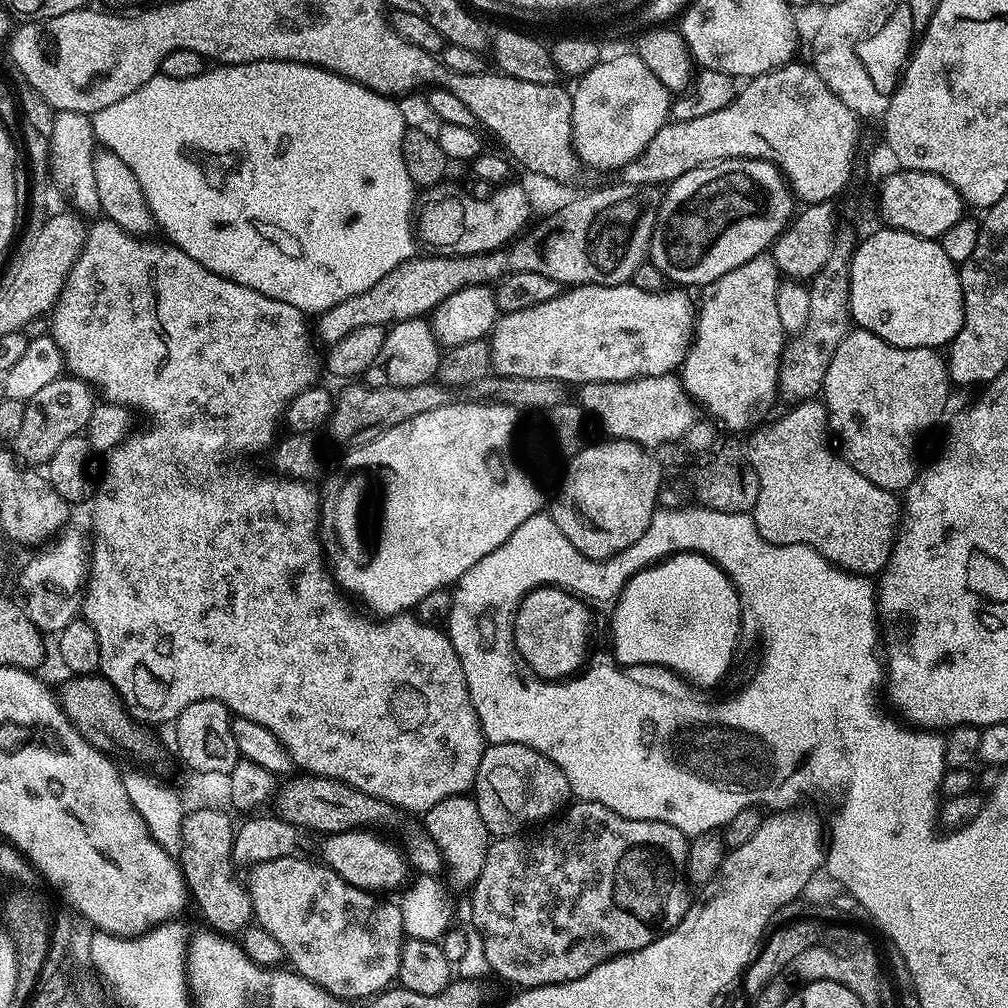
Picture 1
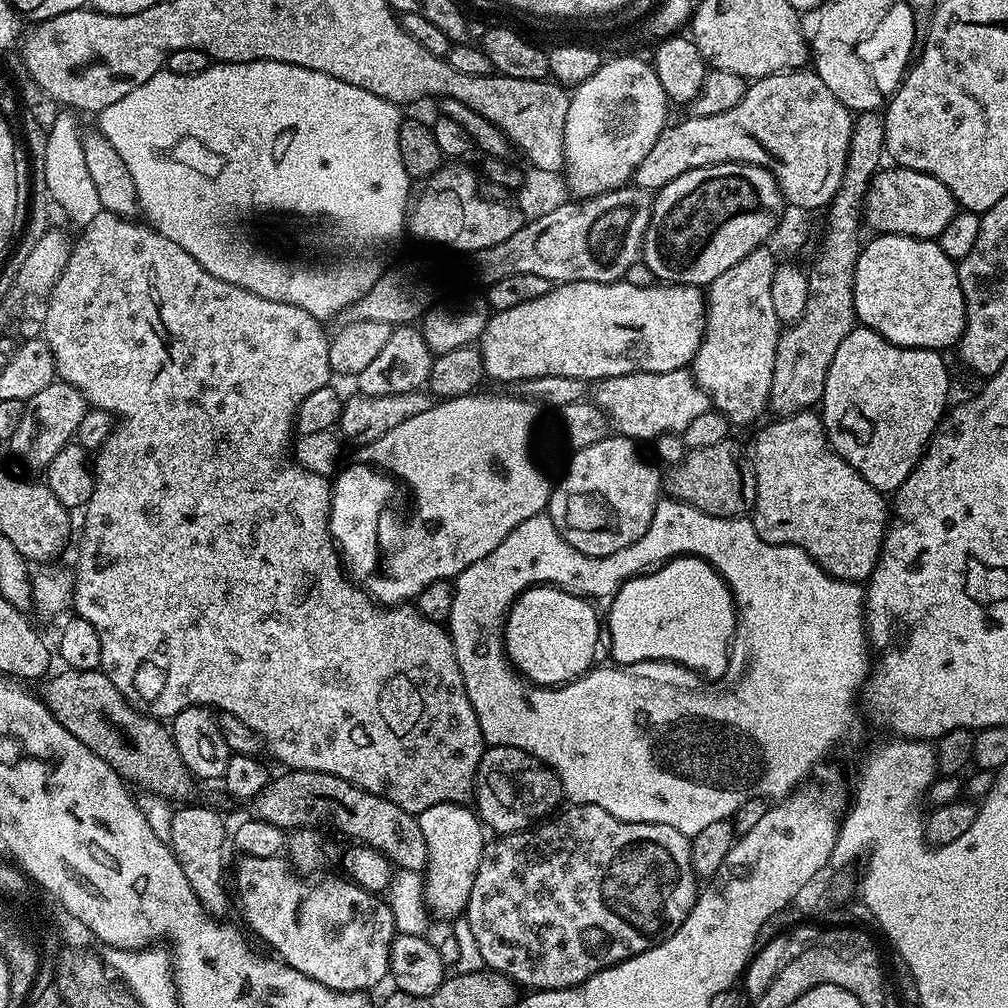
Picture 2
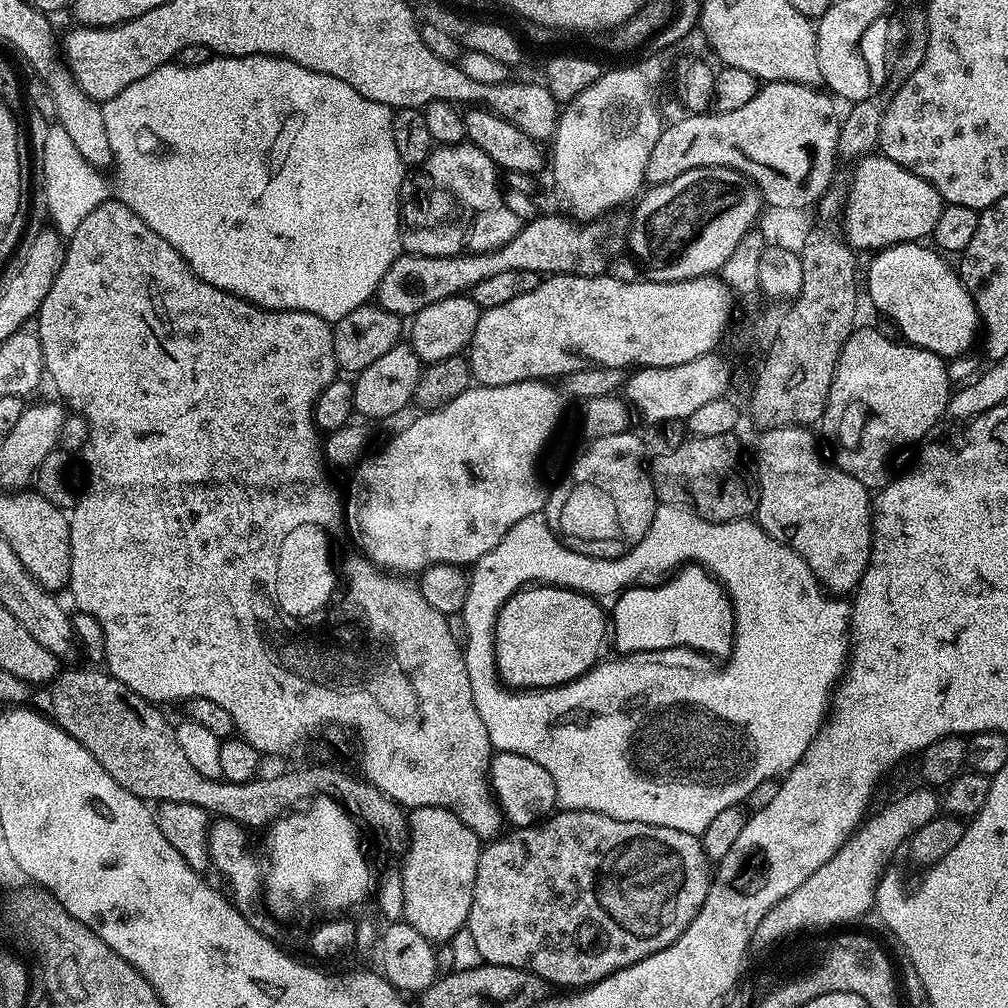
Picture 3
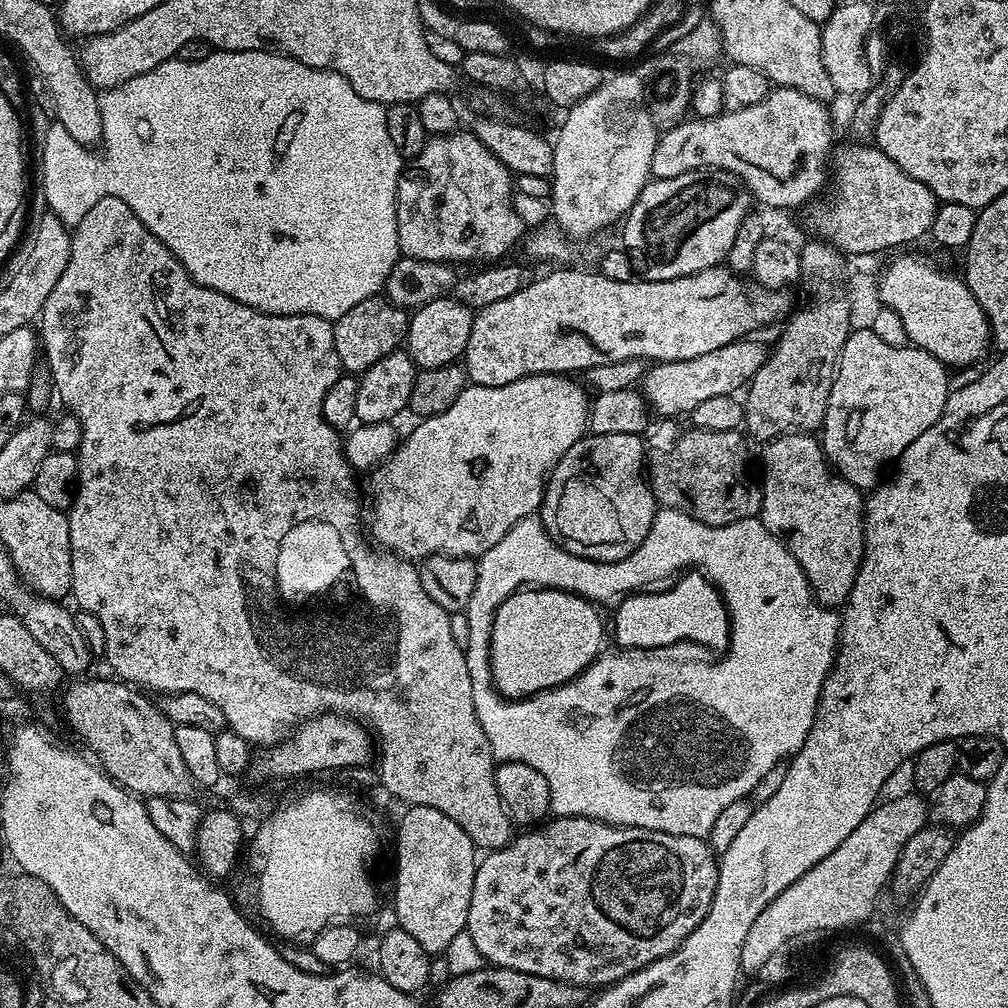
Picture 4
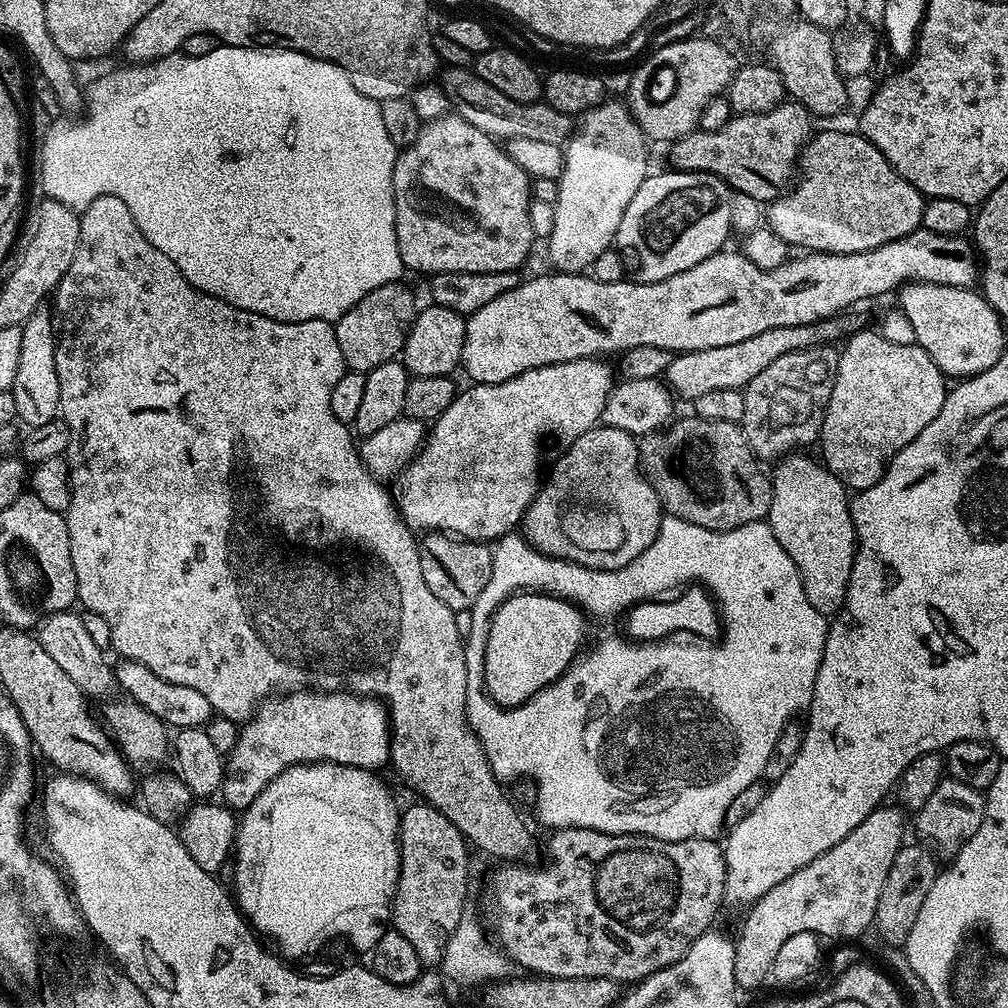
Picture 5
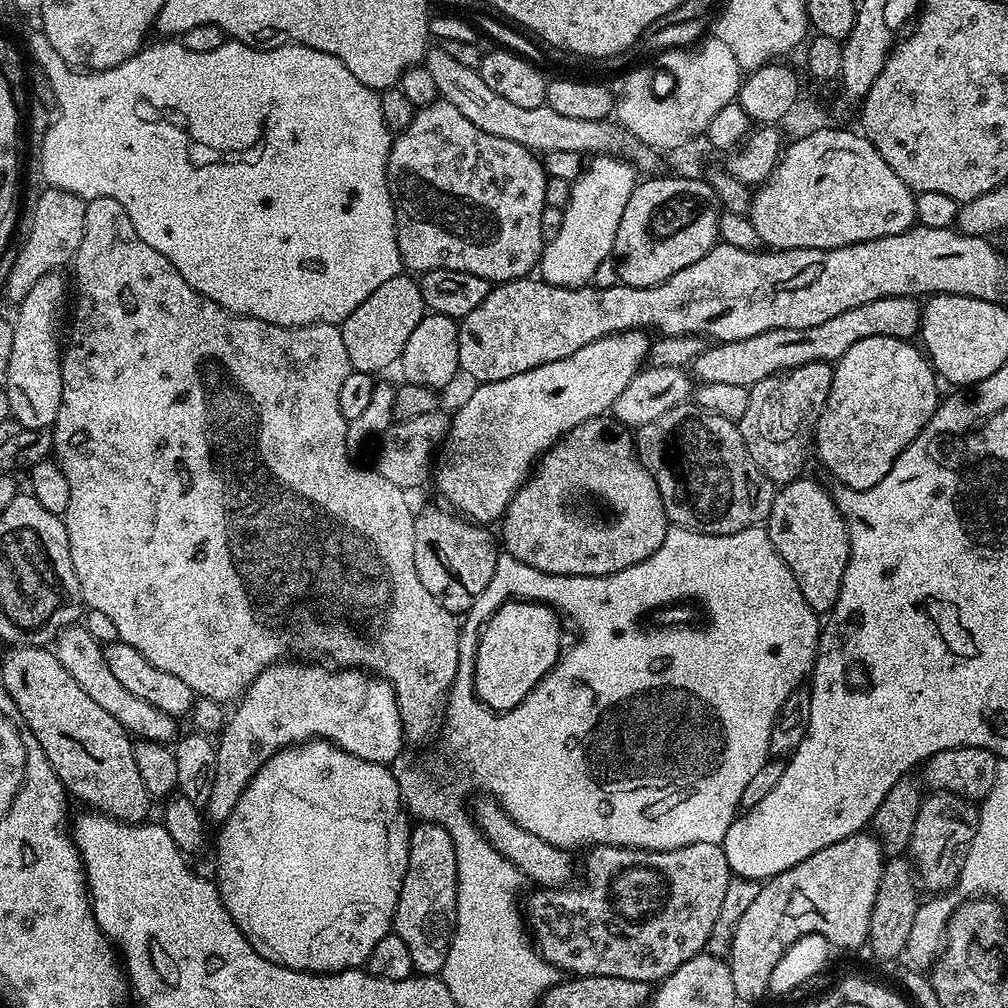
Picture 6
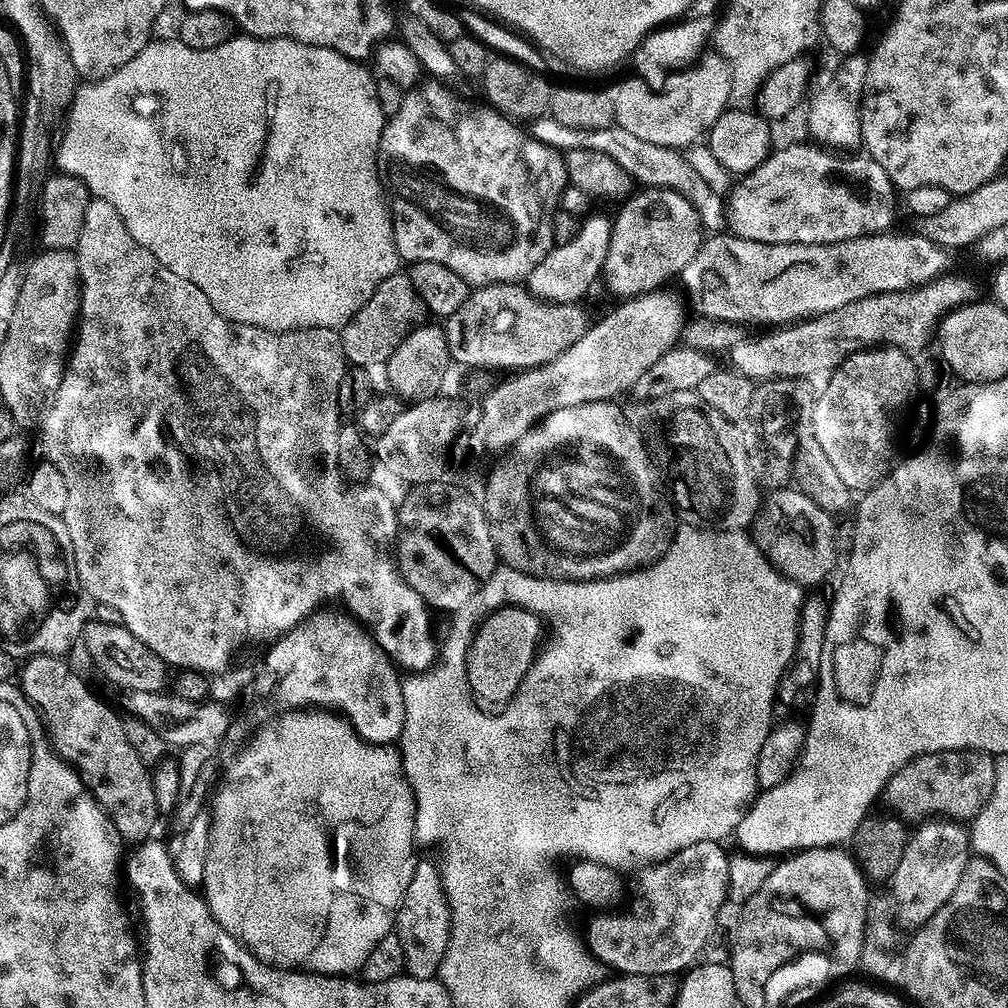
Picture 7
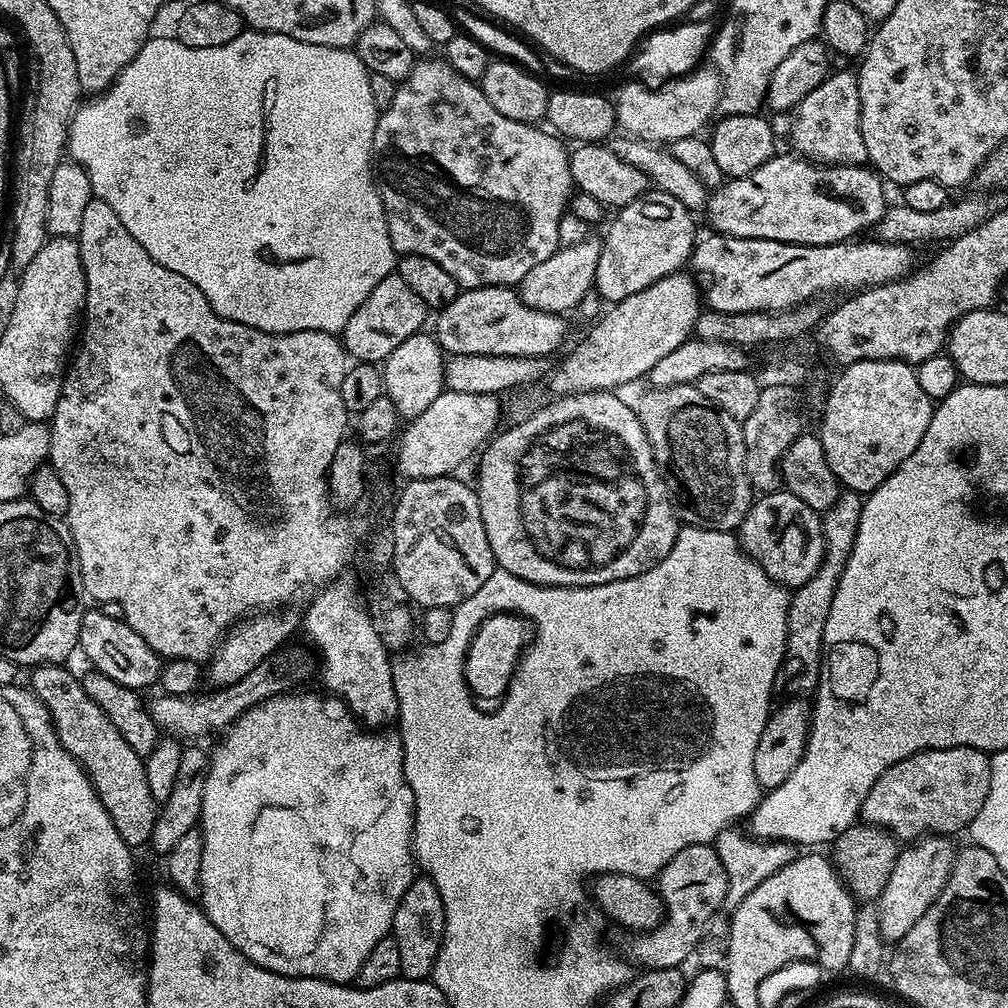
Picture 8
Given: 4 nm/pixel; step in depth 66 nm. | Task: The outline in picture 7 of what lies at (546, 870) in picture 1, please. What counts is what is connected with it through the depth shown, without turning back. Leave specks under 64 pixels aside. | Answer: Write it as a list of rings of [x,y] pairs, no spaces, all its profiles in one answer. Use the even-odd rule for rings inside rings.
[[[718,840],[710,842],[694,842],[694,846],[686,846],[682,850],[678,850],[672,856],[667,856],[665,860],[657,860],[649,863],[640,872],[640,881],[636,884],[636,896],[644,903],[644,908],[636,908],[633,912],[616,912],[620,910],[604,910],[596,916],[588,924],[588,948],[592,951],[592,956],[600,964],[605,964],[611,971],[616,974],[625,976],[670,976],[675,977],[677,974],[683,973],[685,970],[693,967],[701,959],[701,952],[704,948],[705,941],[702,939],[707,937],[712,927],[716,924],[716,915],[720,912],[720,907],[726,904],[728,900],[728,862],[729,853],[724,853],[725,845]]]

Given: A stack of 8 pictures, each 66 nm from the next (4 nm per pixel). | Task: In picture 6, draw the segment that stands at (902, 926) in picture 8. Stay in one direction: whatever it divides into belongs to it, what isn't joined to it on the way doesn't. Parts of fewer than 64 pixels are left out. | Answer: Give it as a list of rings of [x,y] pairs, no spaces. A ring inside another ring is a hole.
[[[936,790],[929,793],[920,804],[918,818],[914,820],[914,831],[909,844],[909,855],[916,865],[919,881],[930,890],[929,893],[940,894],[955,887],[957,879],[961,874],[961,866],[968,846],[976,836],[976,828],[979,824],[980,810],[973,801],[965,800],[964,797],[955,792]]]

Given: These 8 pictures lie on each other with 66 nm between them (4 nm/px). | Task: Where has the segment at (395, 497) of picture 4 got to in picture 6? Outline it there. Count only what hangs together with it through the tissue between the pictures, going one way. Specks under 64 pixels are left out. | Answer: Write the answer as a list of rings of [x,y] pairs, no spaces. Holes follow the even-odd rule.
[[[647,331],[617,332],[614,336],[590,342],[590,346],[582,346],[582,350],[574,350],[572,356],[558,362],[546,362],[534,370],[526,370],[498,382],[477,383],[476,389],[457,410],[456,417],[451,417],[446,437],[448,452],[439,453],[434,468],[437,490],[449,500],[447,503],[459,515],[485,526],[491,525],[491,520],[499,521],[520,485],[533,471],[538,458],[556,441],[563,440],[571,428],[595,416],[603,416],[611,409],[618,394],[626,390],[630,378],[634,378],[645,367],[649,345],[650,336]]]

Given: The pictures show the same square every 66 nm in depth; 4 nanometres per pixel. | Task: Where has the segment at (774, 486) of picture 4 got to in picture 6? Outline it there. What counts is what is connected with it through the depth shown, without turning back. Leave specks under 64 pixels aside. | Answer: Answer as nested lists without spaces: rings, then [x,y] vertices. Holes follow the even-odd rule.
[[[794,479],[777,491],[766,527],[774,550],[778,550],[782,562],[786,562],[786,566],[790,566],[790,574],[794,574],[808,605],[817,614],[828,614],[838,602],[842,590],[842,578],[846,574],[848,555],[850,554],[848,525],[844,522],[844,515],[836,509],[831,491],[827,487],[824,489],[822,485],[815,484],[812,480],[804,479]]]

